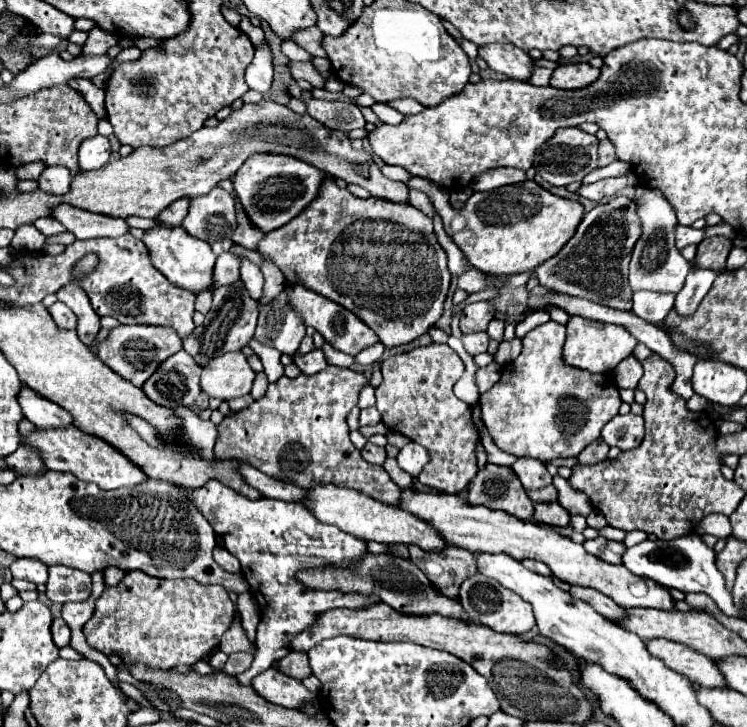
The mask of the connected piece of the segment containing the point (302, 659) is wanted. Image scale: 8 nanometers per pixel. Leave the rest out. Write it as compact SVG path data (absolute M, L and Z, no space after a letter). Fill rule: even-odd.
M291 652L287 654L287 658L281 658L275 668L295 680L305 680L307 676L311 676L311 668L309 668L309 660L305 652Z

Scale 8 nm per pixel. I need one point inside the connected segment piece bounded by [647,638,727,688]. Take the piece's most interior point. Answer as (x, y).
(701, 669)

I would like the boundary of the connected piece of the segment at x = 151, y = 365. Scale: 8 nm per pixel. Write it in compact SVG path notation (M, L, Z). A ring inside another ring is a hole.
M135 324L135 326L117 326L109 332L109 336L97 346L97 356L103 364L107 364L113 372L129 380L133 386L143 386L143 382L159 368L161 362L165 362L169 356L177 354L181 350L181 338L175 330L165 326L147 326L147 324Z

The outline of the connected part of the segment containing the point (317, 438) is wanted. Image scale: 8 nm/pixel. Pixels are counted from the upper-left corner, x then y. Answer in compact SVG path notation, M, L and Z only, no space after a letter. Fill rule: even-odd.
M327 366L327 370L321 370L319 374L313 374L313 376L301 374L293 380L287 376L281 376L277 382L269 384L261 400L255 400L249 408L235 412L231 418L225 418L221 422L215 454L219 458L239 458L243 462L249 462L257 470L265 472L267 476L279 478L283 482L291 482L307 490L323 484L335 484L343 488L355 488L379 502L399 506L399 500L401 500L399 486L391 482L383 466L371 466L369 462L363 462L359 450L349 440L349 428L345 422L345 416L351 412L351 408L357 406L359 392L367 384L369 380L363 374L353 372L349 368L339 368L339 366Z

